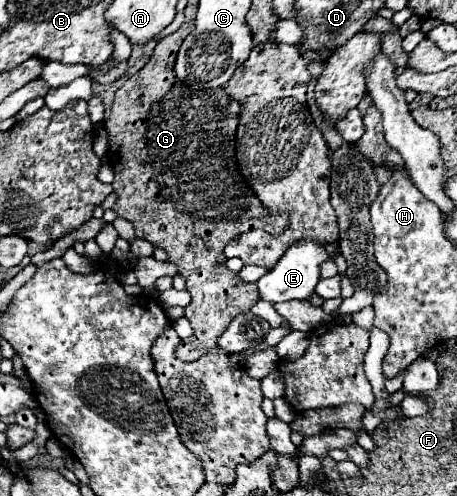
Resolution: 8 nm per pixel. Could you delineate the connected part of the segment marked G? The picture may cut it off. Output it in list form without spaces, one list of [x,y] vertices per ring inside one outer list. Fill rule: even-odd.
[[[153,53],[149,63],[127,79],[127,83],[115,93],[111,115],[105,121],[109,137],[107,159],[115,169],[113,189],[117,193],[117,201],[113,211],[133,223],[139,239],[149,241],[153,247],[159,247],[169,255],[169,261],[177,265],[179,275],[187,281],[187,291],[191,293],[185,317],[193,327],[193,335],[177,347],[177,357],[181,361],[195,361],[205,355],[209,347],[217,345],[217,337],[229,327],[229,321],[233,321],[239,313],[251,311],[251,307],[259,301],[257,283],[247,283],[225,267],[225,245],[253,227],[261,227],[271,235],[281,235],[289,227],[289,215],[269,211],[253,193],[247,179],[239,173],[235,157],[239,115],[241,103],[227,95],[223,87],[185,89],[185,85],[181,85],[177,75],[169,73],[169,69],[161,69],[161,73],[157,73],[157,53]]]

